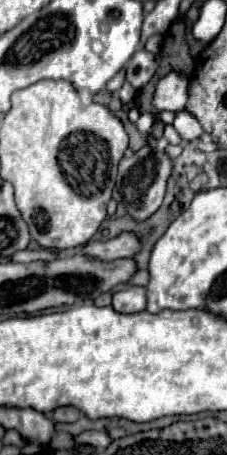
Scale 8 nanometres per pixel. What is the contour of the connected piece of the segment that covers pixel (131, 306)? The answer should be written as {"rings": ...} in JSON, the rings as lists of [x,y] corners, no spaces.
{"rings":[[[129,286],[113,294],[113,308],[123,314],[145,310],[145,302],[147,302],[145,288],[139,288],[139,286]]]}

